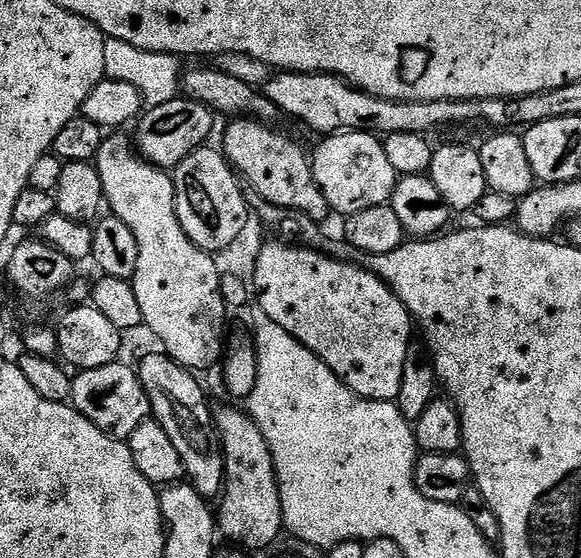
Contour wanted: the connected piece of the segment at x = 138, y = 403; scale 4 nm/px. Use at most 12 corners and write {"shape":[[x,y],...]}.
{"shape":[[124,361],[79,372],[70,403],[115,439],[152,414]]}

